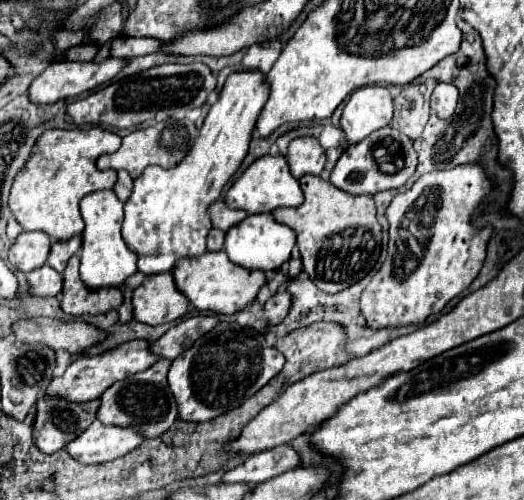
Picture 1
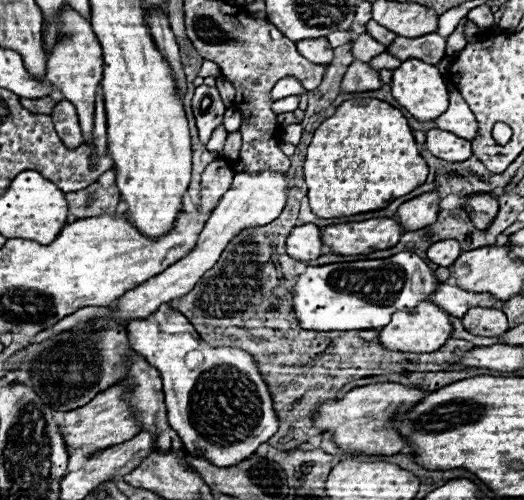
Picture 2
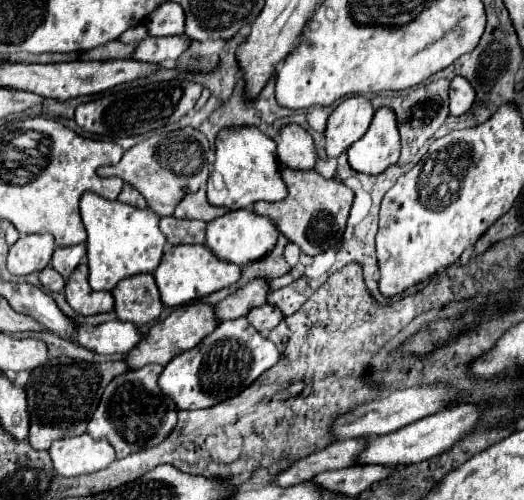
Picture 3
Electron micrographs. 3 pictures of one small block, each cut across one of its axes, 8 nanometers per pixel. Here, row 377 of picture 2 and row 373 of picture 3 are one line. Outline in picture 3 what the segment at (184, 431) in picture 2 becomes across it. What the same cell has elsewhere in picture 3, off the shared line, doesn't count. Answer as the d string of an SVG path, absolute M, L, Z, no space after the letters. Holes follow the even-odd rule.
M236 318L222 322L210 336L204 338L200 346L172 358L164 366L164 372L160 374L158 382L160 390L164 390L168 398L172 398L178 410L208 408L250 386L278 360L278 348L268 338L260 336L260 332L256 332L246 318Z

